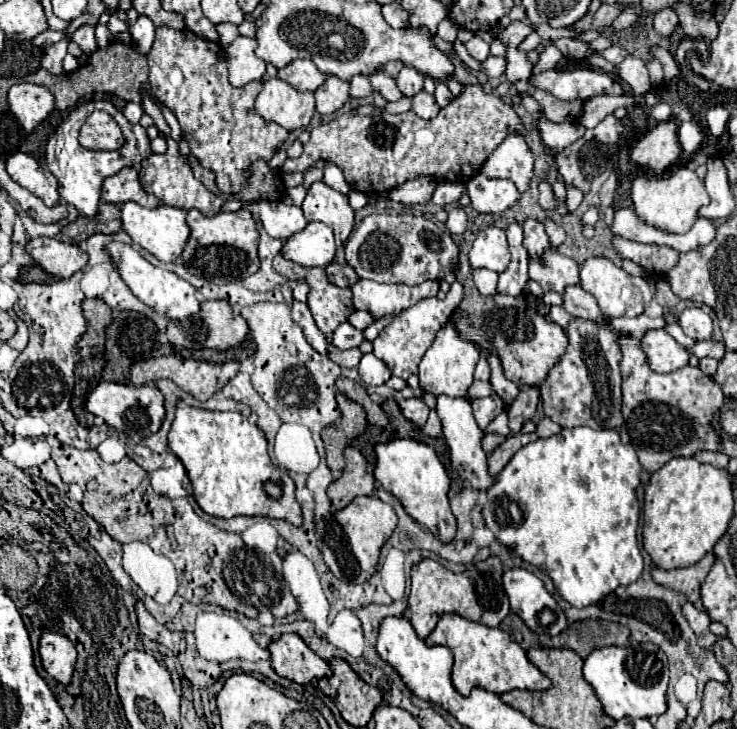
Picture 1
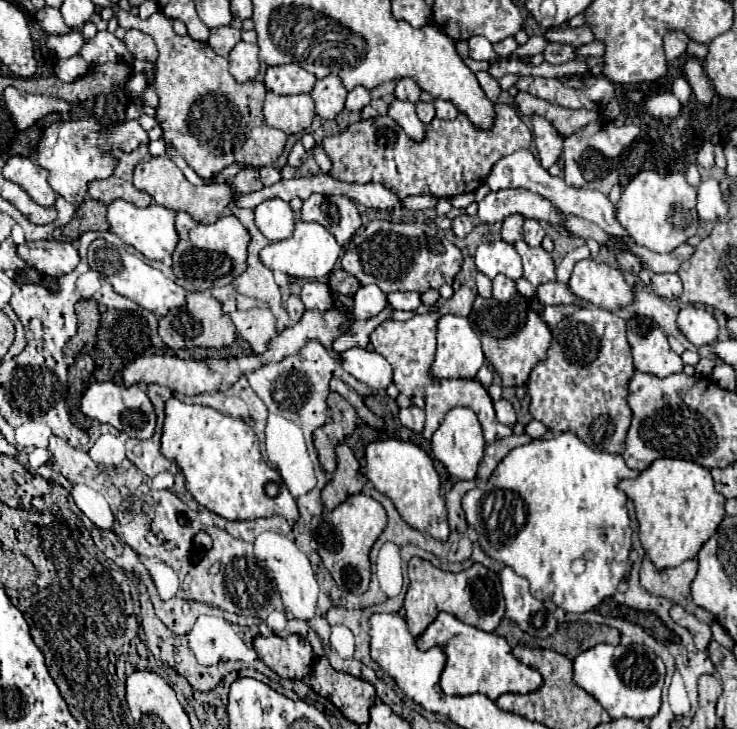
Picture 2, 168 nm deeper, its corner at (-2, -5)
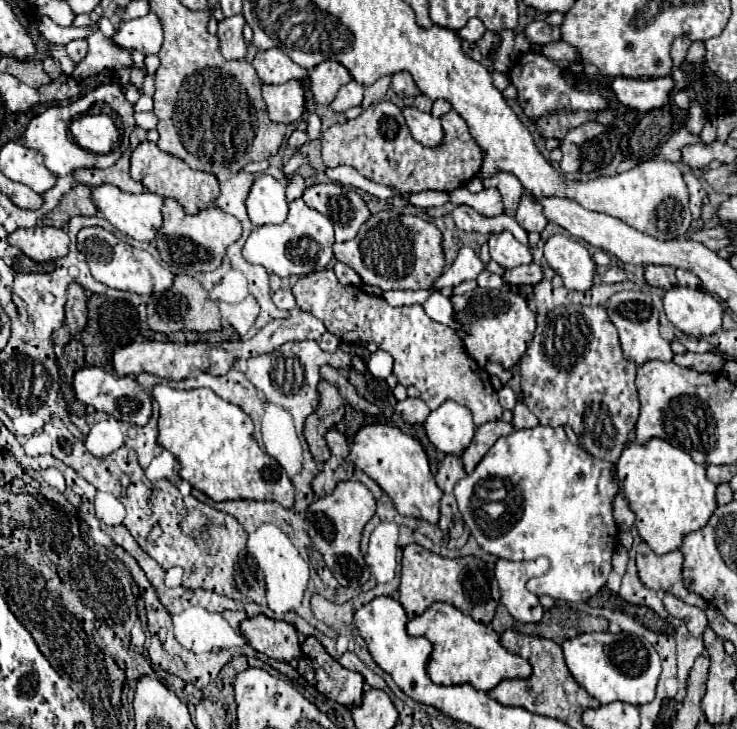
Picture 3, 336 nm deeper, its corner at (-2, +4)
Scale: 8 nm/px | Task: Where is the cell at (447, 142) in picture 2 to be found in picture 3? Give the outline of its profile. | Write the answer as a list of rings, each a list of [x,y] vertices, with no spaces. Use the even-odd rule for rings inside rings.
[[[378,101],[378,103],[370,105],[360,117],[356,117],[352,121],[346,121],[344,125],[332,125],[322,133],[322,159],[324,159],[326,167],[350,165],[360,175],[364,175],[366,179],[370,179],[374,183],[380,183],[380,185],[386,185],[386,187],[392,187],[400,195],[412,195],[412,193],[430,191],[430,189],[450,193],[456,187],[464,187],[480,171],[482,151],[474,143],[466,121],[456,111],[450,111],[442,117],[442,127],[444,127],[442,145],[436,147],[436,149],[428,149],[428,147],[424,147],[424,145],[420,145],[418,141],[412,139],[400,107],[396,107],[392,101]]]

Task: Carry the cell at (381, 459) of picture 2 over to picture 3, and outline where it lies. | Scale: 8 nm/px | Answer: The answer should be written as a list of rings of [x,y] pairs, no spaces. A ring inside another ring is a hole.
[[[364,425],[354,435],[348,459],[356,469],[372,477],[392,499],[400,515],[422,517],[436,525],[440,519],[440,487],[434,481],[434,475],[428,465],[428,457],[418,439],[402,433],[398,427],[390,425]]]

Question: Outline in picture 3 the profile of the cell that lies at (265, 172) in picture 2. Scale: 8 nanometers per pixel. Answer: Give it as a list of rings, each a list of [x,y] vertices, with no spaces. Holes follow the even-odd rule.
[[[298,151],[298,153],[294,153],[294,155],[290,157],[290,161],[284,165],[284,173],[286,173],[286,175],[292,175],[302,163],[306,163],[306,155],[304,155],[302,151]]]

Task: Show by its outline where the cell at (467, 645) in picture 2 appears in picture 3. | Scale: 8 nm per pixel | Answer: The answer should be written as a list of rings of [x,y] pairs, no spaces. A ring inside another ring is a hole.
[[[434,603],[422,615],[408,621],[406,631],[410,635],[422,635],[432,643],[430,661],[426,665],[428,677],[438,685],[462,685],[470,683],[480,691],[494,689],[504,679],[528,679],[532,667],[520,655],[506,651],[500,645],[496,631],[488,631],[484,623],[476,623],[470,615],[460,613],[448,603]]]

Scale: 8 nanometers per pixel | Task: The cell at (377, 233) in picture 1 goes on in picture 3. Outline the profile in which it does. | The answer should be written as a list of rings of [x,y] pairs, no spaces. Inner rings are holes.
[[[392,211],[374,213],[358,231],[352,241],[334,243],[334,257],[344,265],[352,267],[366,285],[376,285],[382,291],[390,289],[428,289],[442,273],[444,251],[442,251],[442,233],[430,221],[424,221],[416,215],[394,215]]]

